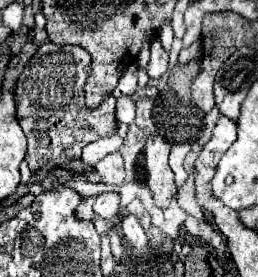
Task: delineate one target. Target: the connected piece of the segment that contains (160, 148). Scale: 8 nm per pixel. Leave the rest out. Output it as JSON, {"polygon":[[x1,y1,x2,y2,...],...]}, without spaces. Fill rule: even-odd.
{"polygon":[[151,134,145,144,145,160,147,160,147,186,153,192,155,206,167,208,171,198,177,194,177,186,173,182,173,172,167,164,169,158,169,144,159,136]]}

